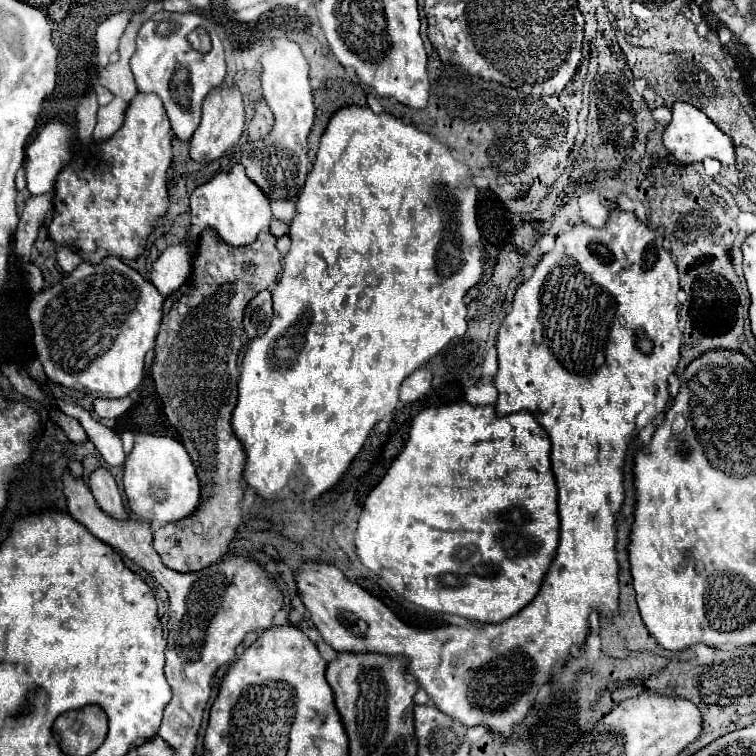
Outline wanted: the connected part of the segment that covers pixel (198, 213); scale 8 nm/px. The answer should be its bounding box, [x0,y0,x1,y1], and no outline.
[186,164,272,246]

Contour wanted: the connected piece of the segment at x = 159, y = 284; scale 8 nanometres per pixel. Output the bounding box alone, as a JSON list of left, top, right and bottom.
[150,242,190,296]

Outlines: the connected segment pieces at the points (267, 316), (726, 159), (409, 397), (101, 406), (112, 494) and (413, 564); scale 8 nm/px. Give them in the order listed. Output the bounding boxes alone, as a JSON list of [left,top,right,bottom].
[[244,292,272,338],[664,102,734,164],[400,368,432,402],[92,398,132,418],[90,467,128,520],[354,402,558,622]]

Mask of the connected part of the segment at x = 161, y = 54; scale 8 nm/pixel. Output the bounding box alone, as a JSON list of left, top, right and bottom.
[130,12,226,140]

